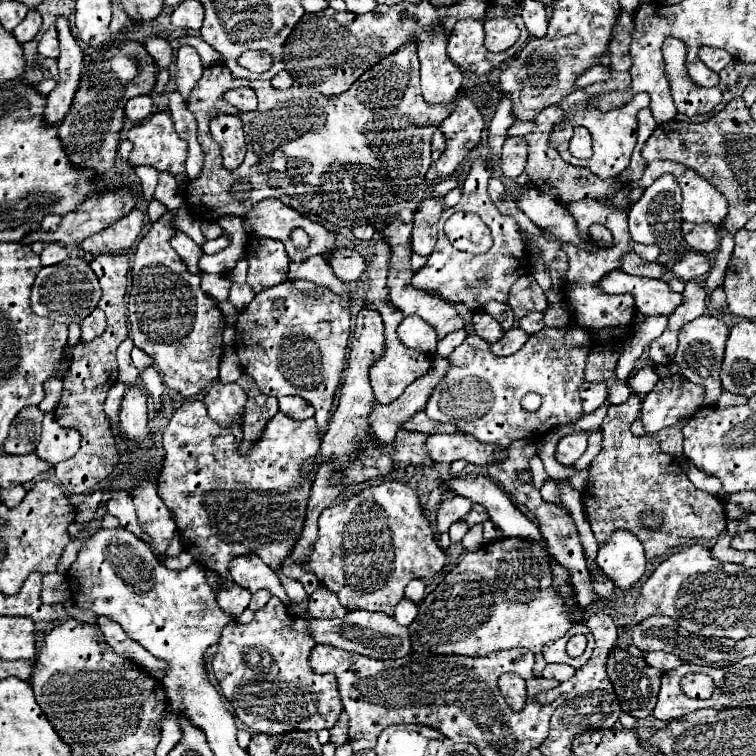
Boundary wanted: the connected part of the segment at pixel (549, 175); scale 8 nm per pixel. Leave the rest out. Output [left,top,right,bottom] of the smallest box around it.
[524,105,624,205]

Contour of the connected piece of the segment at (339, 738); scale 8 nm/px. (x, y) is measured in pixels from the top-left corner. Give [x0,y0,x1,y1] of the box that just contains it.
[330,711,348,747]

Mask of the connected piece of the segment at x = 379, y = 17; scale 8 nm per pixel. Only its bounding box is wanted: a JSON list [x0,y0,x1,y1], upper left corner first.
[284,1,456,95]

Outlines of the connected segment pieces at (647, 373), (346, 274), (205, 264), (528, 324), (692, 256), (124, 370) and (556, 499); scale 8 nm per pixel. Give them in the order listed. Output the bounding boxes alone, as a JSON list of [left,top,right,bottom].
[[630,367,658,395],[326,247,366,283],[198,217,246,275],[518,313,544,335],[658,251,712,281],[118,339,140,385],[540,479,570,513]]

